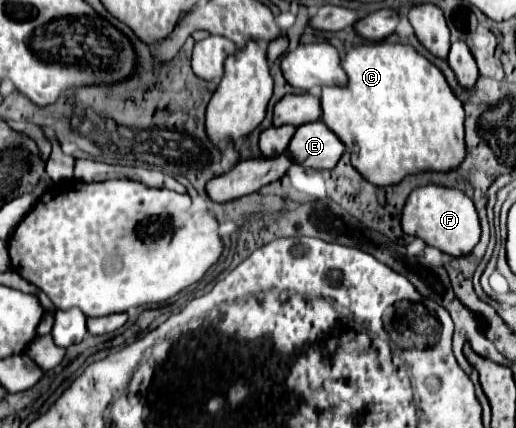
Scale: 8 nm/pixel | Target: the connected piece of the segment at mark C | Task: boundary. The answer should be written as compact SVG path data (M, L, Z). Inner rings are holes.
M368 42L354 46L344 58L342 68L348 74L348 88L322 88L322 114L324 124L344 140L352 166L366 176L370 184L388 186L398 184L404 176L416 172L450 172L456 170L466 154L464 144L464 108L450 90L444 74L420 56L408 44Z

